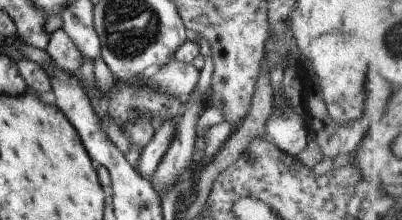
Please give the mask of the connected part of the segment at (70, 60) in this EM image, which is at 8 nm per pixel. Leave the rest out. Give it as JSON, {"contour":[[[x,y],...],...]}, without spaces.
{"contour":[[[61,28],[50,33],[44,50],[59,68],[69,75],[76,74],[81,63],[80,53]]]}

